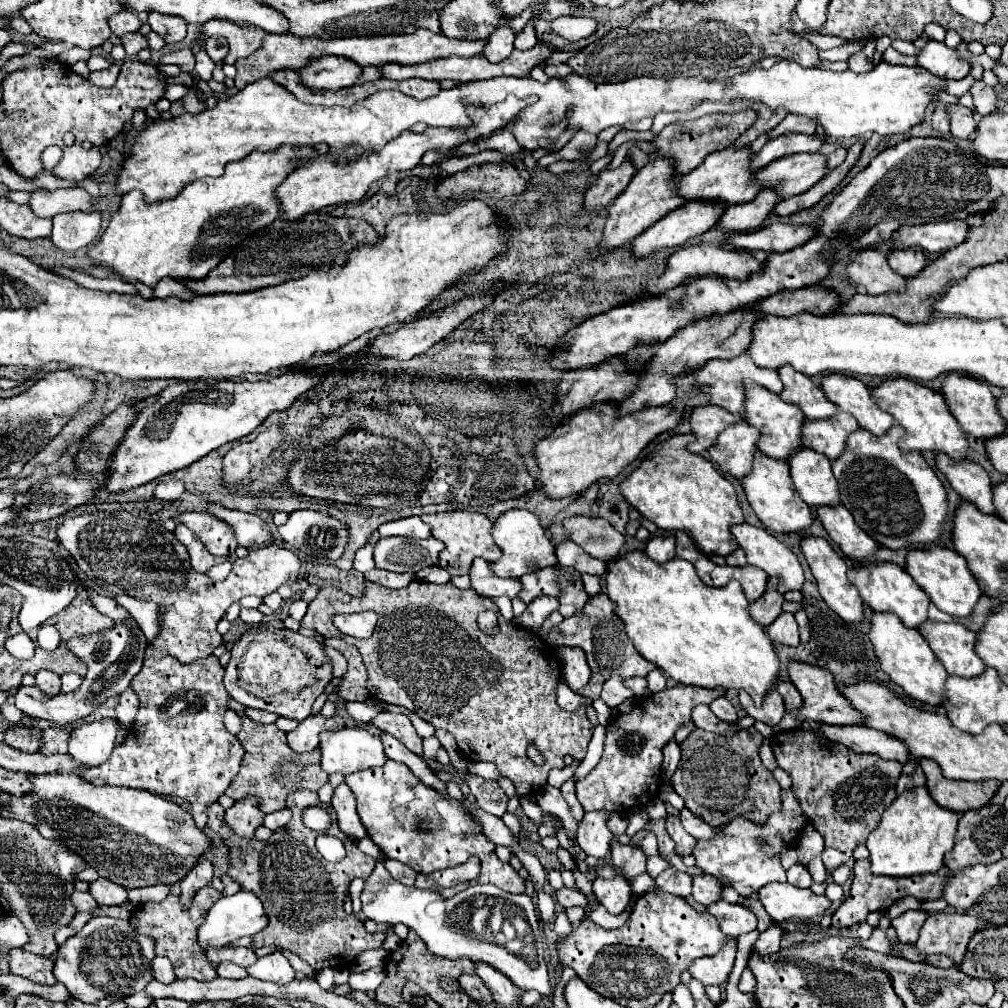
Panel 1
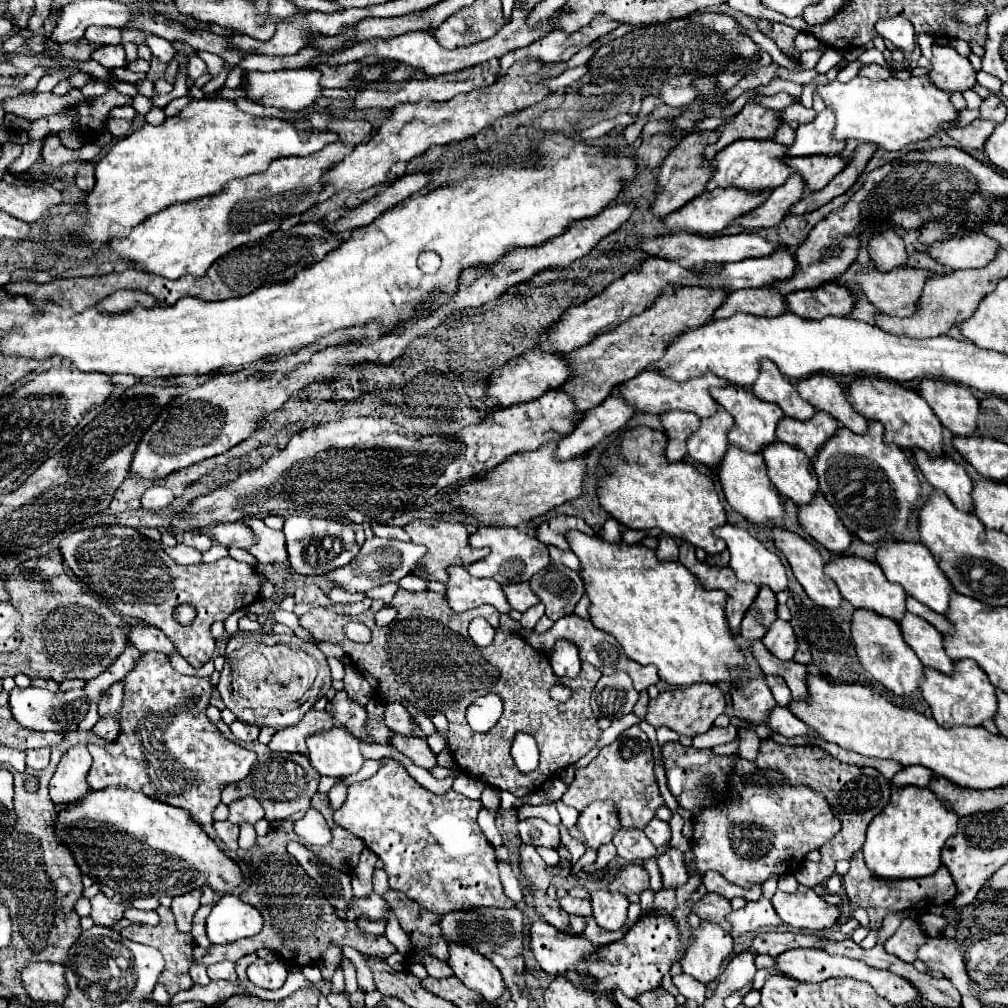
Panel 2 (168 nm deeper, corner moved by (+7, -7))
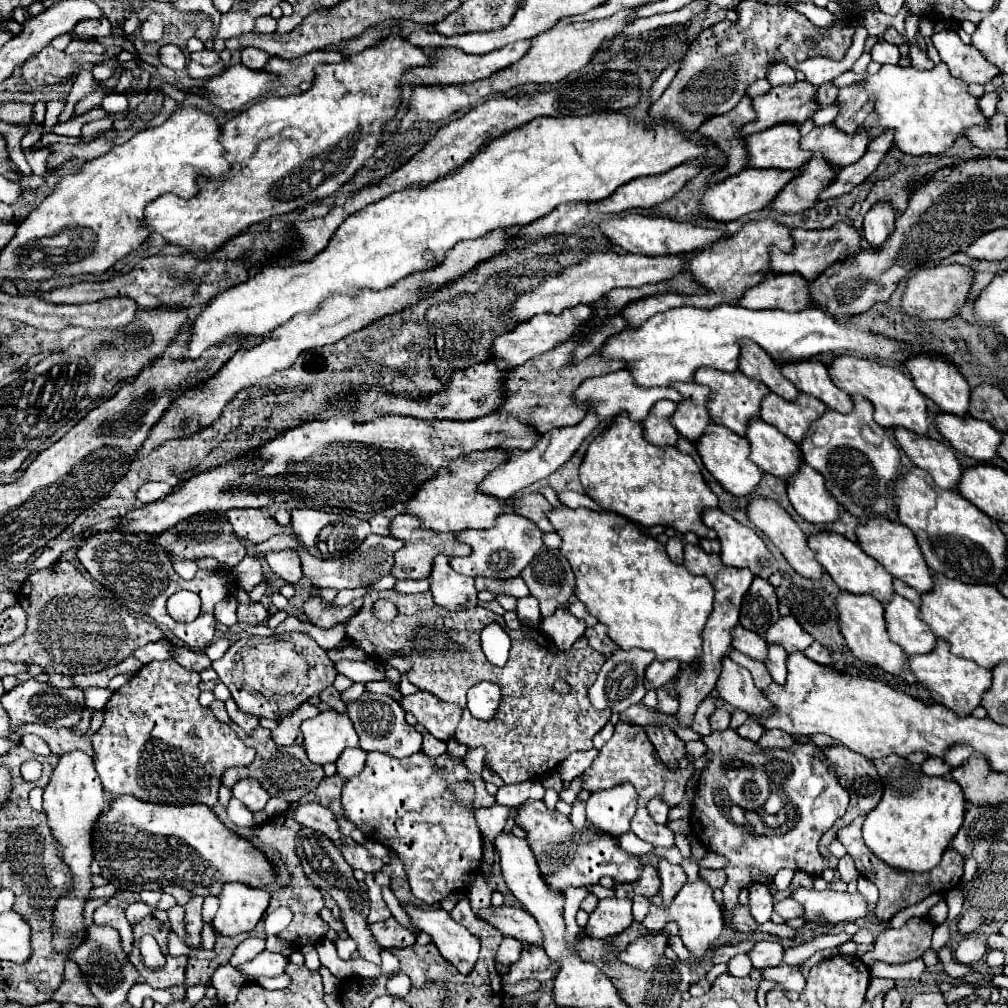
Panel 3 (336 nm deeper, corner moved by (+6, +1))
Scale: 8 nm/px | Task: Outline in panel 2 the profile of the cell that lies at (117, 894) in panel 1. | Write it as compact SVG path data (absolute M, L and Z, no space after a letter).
M98 893L92 901L92 919L96 925L102 927L112 927L116 925L122 917L124 917L124 903L116 903L112 899L108 899L104 893Z

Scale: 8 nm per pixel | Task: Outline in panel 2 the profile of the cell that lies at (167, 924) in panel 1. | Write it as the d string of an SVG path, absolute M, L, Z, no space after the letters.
M160 907L160 909L158 909L158 915L162 917L162 921L160 921L158 925L152 927L152 925L138 925L138 923L132 923L132 925L124 927L124 929L120 931L120 935L126 937L126 939L130 939L130 941L136 941L136 943L152 945L152 947L156 947L160 953L164 953L166 969L164 969L162 975L160 975L160 983L166 987L166 991L168 991L170 995L176 995L178 991L184 991L184 989L190 989L190 987L192 987L192 979L190 979L190 975L188 975L188 969L190 969L190 963L192 963L194 939L192 939L190 933L178 931L170 907Z

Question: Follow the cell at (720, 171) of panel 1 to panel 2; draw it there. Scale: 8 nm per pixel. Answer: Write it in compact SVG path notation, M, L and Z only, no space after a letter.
M738 141L732 143L728 147L724 147L714 163L716 163L716 171L712 175L712 179L708 181L708 191L716 189L716 187L738 187L738 189L746 189L746 191L772 191L778 185L786 183L786 179L794 173L792 167L786 165L786 145L780 145L776 141Z

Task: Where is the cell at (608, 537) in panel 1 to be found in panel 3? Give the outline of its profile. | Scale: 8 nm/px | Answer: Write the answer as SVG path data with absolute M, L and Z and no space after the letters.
M529 493L529 495L521 495L519 499L507 501L507 505L513 505L515 511L527 519L531 519L541 531L553 531L551 521L547 519L547 511L551 511L553 507L549 505L549 501L541 495L541 493Z

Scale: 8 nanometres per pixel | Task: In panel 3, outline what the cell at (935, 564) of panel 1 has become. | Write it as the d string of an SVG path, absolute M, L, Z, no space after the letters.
M879 517L879 519L871 519L859 525L857 537L859 537L861 549L873 559L877 559L895 579L901 579L909 587L915 587L919 593L933 591L933 571L925 565L927 561L923 559L917 539L909 527L903 527L899 521L889 521L889 519Z

